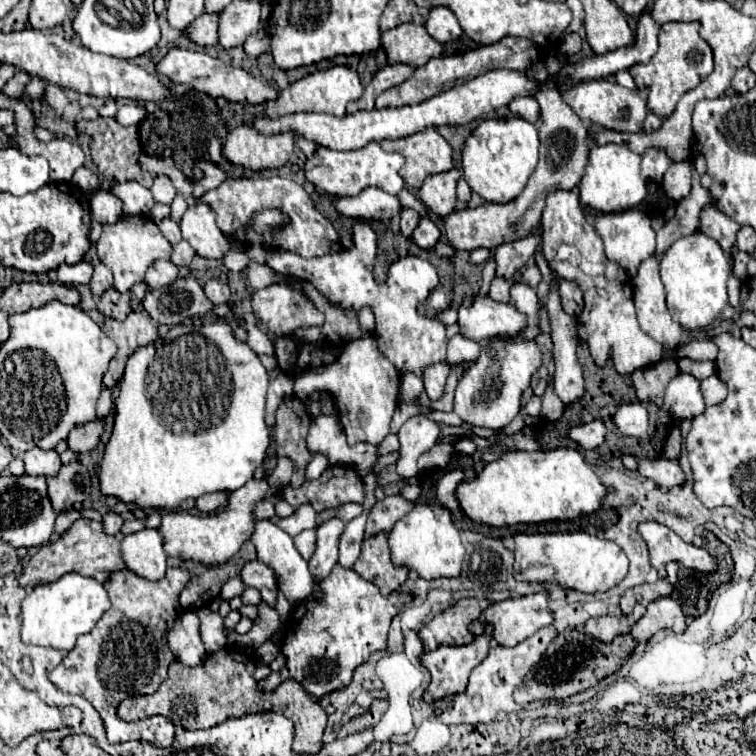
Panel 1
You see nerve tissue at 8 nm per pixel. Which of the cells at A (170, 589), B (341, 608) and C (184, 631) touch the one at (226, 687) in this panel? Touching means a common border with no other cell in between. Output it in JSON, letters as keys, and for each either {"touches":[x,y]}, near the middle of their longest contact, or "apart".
{"A":{"touches":[146,693]},"B":{"touches":[258,689]},"C":{"touches":[193,665]}}

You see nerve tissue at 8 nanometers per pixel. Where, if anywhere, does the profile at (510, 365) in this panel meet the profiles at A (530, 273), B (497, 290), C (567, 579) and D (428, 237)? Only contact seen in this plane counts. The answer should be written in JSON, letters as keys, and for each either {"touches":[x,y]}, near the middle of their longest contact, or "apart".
{"A":{"touches":[527,284]},"B":{"touches":[509,292]},"C":"apart","D":"apart"}

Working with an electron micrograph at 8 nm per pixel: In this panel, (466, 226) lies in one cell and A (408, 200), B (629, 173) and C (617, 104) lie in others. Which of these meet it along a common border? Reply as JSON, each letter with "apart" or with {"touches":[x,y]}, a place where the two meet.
{"A":"apart","B":{"touches":[586,165]},"C":{"touches":[572,108]}}

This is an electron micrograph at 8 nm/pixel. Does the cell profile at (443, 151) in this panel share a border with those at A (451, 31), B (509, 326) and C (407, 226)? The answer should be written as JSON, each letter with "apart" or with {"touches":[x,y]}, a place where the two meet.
{"A":"apart","B":"apart","C":"apart"}

